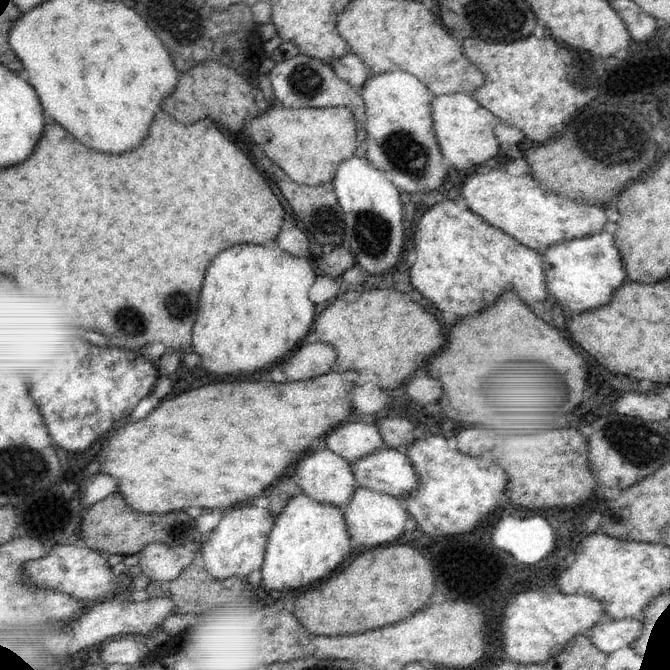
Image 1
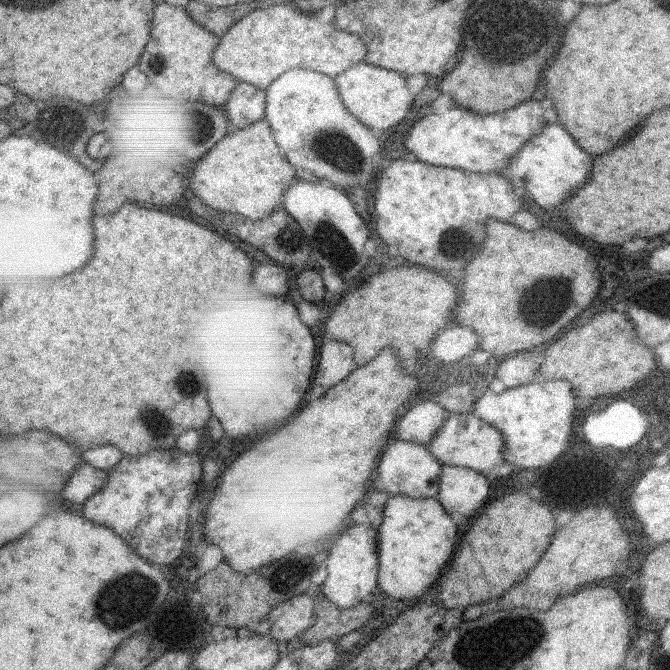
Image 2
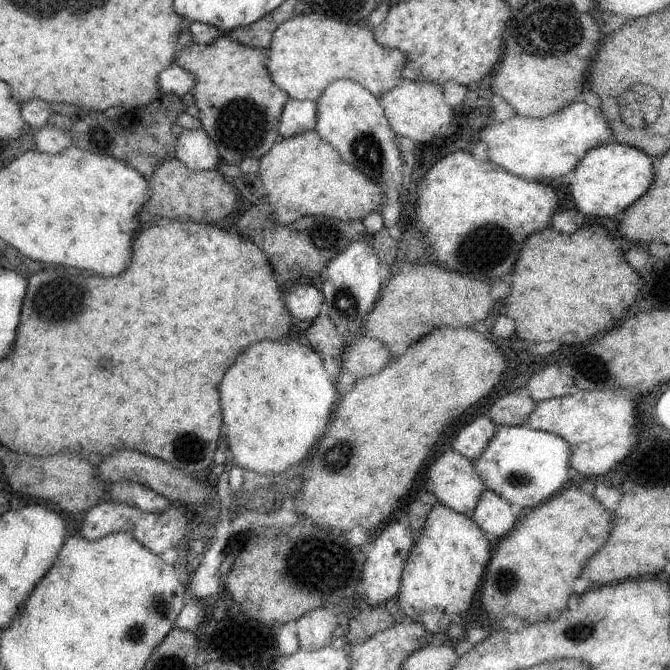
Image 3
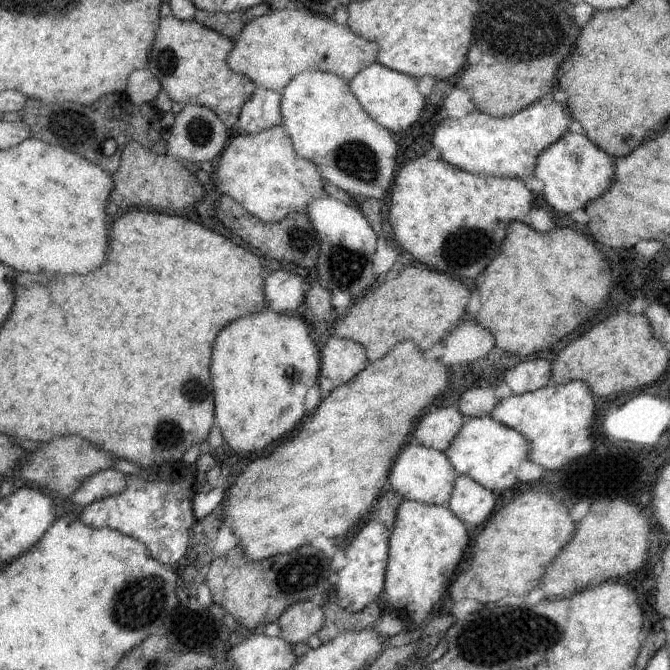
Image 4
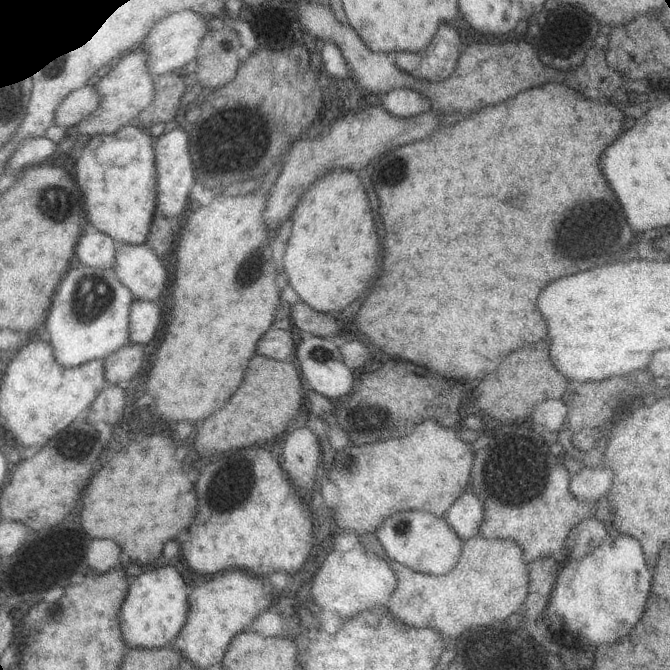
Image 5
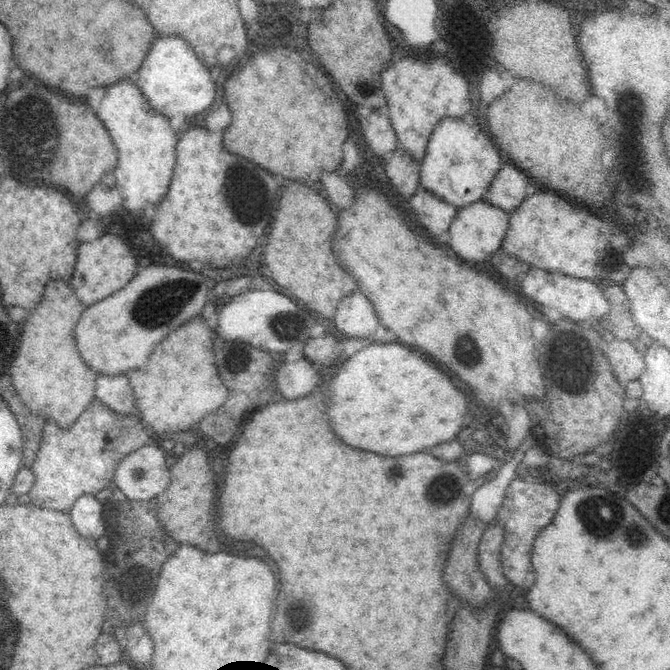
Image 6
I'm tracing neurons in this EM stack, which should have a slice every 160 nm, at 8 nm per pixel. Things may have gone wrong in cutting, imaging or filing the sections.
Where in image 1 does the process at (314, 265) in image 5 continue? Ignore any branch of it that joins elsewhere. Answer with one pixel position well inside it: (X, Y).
(254, 308)

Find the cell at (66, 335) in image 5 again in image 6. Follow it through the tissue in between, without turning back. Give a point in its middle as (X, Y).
(459, 165)

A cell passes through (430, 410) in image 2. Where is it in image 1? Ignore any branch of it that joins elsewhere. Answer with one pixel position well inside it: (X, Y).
(351, 441)

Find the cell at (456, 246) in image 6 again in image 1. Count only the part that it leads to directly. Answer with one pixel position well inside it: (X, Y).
(323, 477)

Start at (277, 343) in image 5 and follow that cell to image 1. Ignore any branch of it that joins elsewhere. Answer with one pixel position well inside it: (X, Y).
(310, 360)

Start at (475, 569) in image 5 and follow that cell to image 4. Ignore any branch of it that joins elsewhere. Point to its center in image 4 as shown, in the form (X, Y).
(271, 50)

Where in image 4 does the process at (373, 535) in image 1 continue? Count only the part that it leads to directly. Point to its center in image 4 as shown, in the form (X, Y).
(472, 503)

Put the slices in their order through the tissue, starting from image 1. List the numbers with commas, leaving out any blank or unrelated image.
1, 2, 4, 6, 3, 5

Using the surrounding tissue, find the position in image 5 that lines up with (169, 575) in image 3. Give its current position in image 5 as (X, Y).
(369, 38)

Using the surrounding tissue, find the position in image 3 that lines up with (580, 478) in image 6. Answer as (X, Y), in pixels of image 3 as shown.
(191, 579)

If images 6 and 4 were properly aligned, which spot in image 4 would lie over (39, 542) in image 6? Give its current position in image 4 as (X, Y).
(130, 38)

